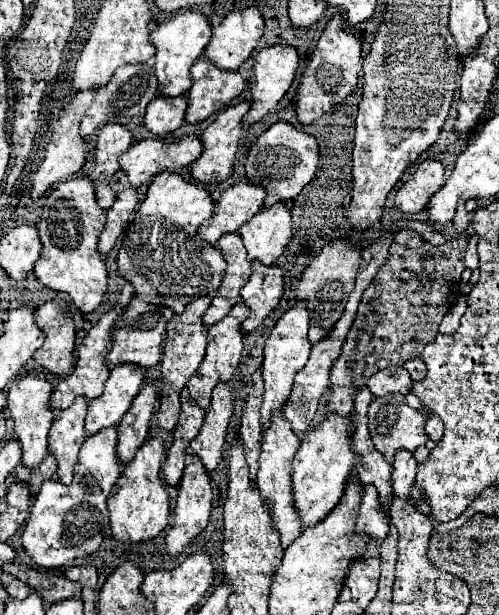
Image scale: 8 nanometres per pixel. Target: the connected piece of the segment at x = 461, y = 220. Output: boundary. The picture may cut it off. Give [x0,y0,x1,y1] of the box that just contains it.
[453,201,471,233]

